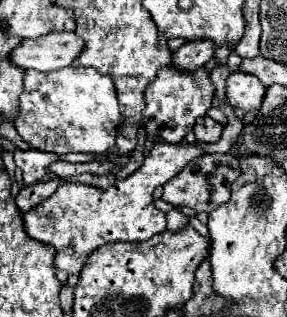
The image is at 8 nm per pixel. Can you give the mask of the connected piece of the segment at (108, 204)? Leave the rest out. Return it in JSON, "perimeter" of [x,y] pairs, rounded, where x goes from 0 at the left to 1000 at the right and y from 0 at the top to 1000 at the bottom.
{"perimeter":[[[547,445],[505,495],[498,521],[463,552],[408,565],[380,596],[226,571],[171,628],[80,678],[87,729],[115,754],[185,773],[199,785],[199,849],[220,849],[233,861],[275,861],[303,830],[310,804],[380,760],[512,760],[533,741],[568,735],[582,691],[575,672],[533,647],[526,615],[540,590],[575,584],[589,565],[631,546],[659,508],[686,502],[707,483],[714,476],[700,464],[659,457],[645,445],[610,457]]]}

